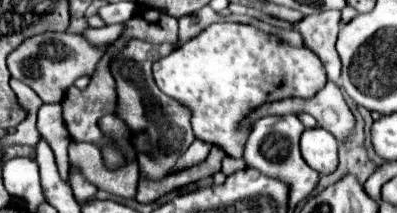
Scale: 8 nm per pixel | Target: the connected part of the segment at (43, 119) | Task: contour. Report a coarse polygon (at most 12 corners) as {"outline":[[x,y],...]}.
{"outline":[[60,103],[38,111],[40,135],[50,143],[66,181],[70,137]]}

